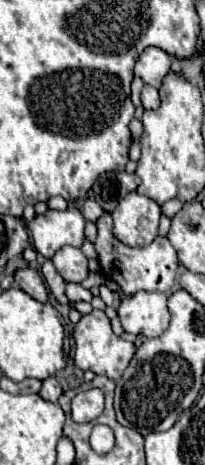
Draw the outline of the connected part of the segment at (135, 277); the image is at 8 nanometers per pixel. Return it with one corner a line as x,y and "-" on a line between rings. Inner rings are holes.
104,214
98,220
98,240
96,240
96,252
98,252
98,262
102,266
102,272
106,278
116,280
122,286
122,294
134,294
138,290
148,290
148,292
172,292
176,288
176,270
180,266
176,250
168,242
168,238
156,238
152,244
144,248
130,248
124,246
118,238
112,234
112,218
110,214

